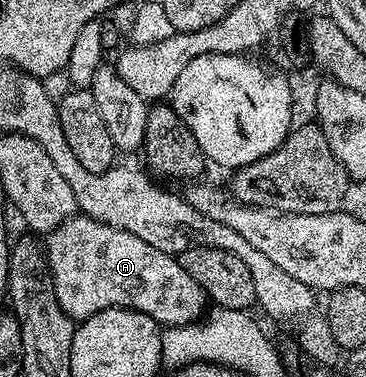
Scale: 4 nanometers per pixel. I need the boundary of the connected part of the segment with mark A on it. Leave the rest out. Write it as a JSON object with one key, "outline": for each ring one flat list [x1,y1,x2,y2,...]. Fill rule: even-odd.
{"outline":[[67,218,63,224,54,227,47,238,46,253,54,280,54,292,58,296,58,304,62,304,62,312,66,312,73,320,83,320,106,308,117,306,142,312,159,322,161,327,167,328,197,321,205,313,204,305,209,305,208,295,204,293,198,280,194,280,194,276,190,276,190,272,182,268,179,257,158,252,158,248,146,244,146,240,138,240,138,236,122,228,114,228,99,218]]}

